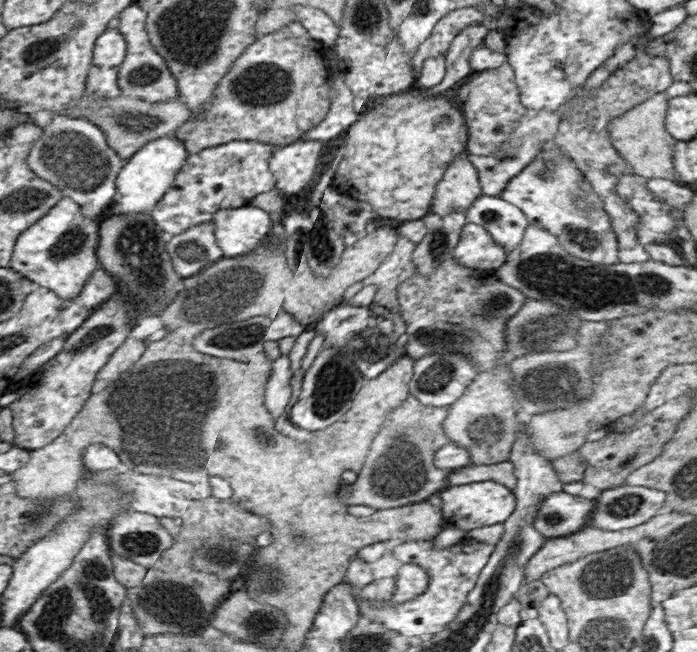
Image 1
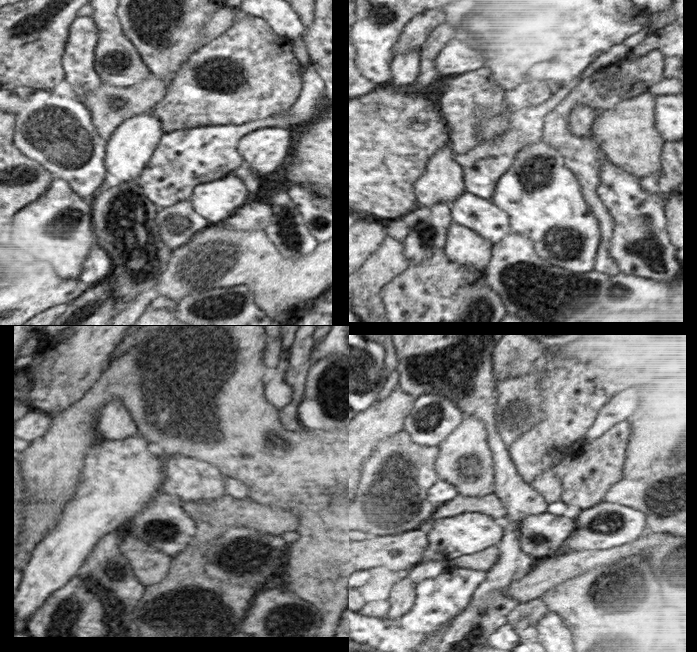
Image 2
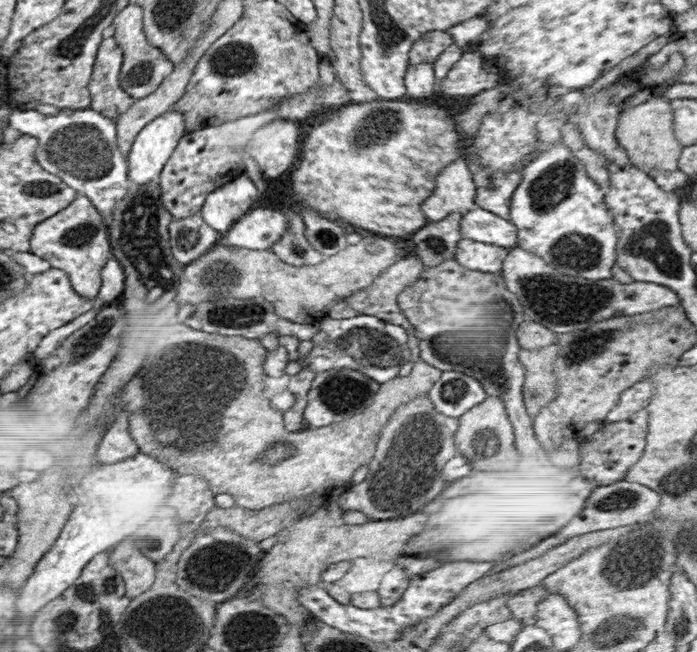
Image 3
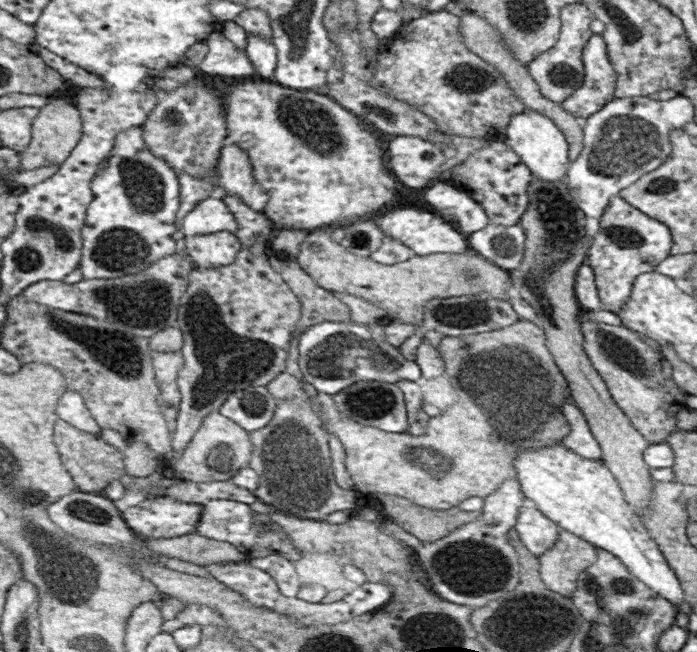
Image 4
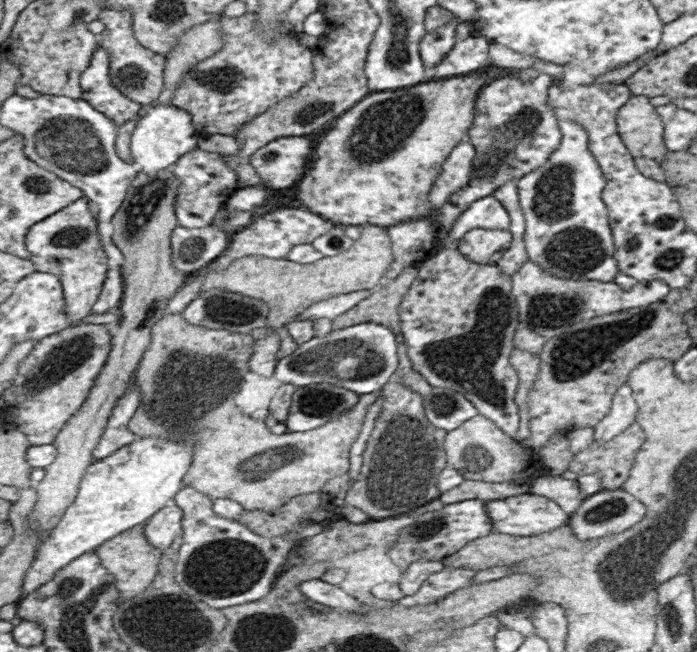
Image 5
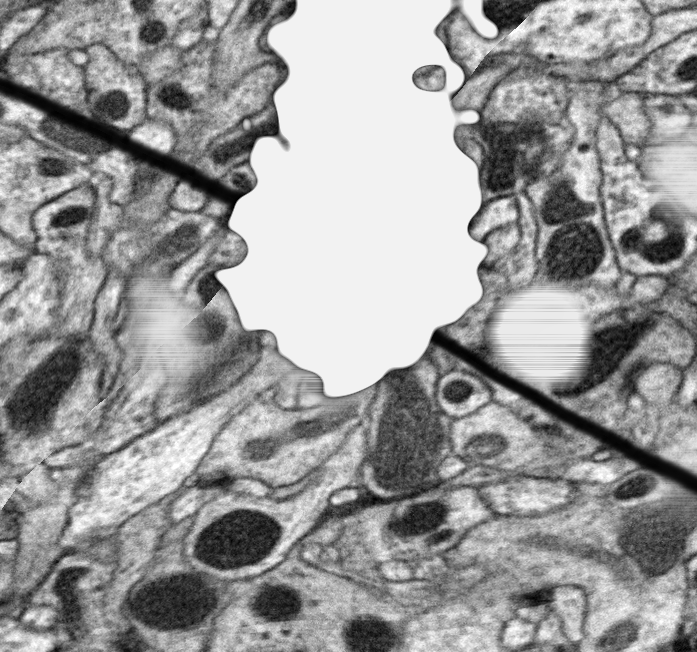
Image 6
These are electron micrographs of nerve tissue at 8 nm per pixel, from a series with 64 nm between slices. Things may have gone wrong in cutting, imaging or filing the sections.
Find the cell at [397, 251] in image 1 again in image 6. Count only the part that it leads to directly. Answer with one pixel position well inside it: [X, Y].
[406, 437]

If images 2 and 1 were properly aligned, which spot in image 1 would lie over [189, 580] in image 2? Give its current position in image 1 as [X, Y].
[172, 571]

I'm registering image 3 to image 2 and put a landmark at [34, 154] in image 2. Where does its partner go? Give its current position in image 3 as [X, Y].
[57, 169]

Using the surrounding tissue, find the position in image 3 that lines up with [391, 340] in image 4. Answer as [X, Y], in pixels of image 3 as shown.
[310, 337]

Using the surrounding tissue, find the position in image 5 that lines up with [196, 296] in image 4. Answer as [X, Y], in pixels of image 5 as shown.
[500, 296]

